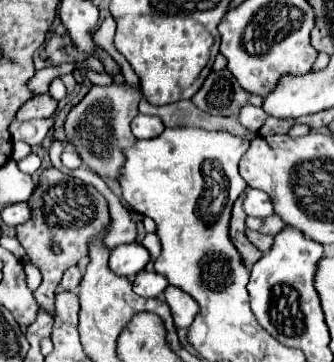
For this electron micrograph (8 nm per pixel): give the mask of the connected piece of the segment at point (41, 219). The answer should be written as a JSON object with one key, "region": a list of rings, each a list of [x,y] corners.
{"region":[[[54,167],[44,169],[40,183],[32,197],[28,199],[32,217],[30,221],[16,227],[16,237],[26,249],[30,261],[40,269],[42,283],[34,291],[34,299],[40,309],[54,317],[54,303],[52,293],[56,291],[64,271],[76,265],[84,255],[88,255],[90,243],[106,231],[110,215],[108,215],[108,201],[106,197],[96,191],[92,185],[78,181],[76,177],[62,173]]]}

